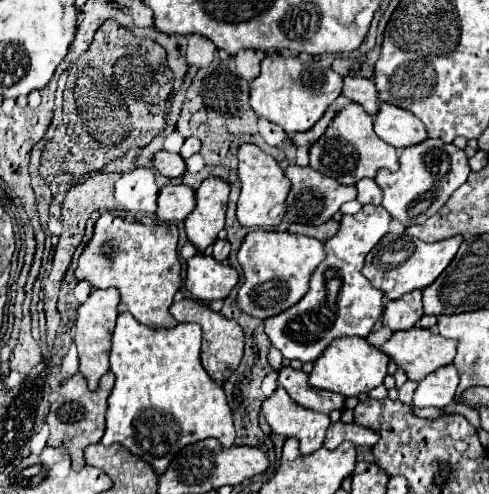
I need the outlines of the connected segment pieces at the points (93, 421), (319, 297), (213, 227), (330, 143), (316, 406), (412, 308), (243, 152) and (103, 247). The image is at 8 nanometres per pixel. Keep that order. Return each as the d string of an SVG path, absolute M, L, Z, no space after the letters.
M109 371L101 377L99 389L97 391L89 391L87 389L87 381L81 373L75 373L71 379L67 379L61 385L61 393L57 397L57 401L51 405L51 411L47 415L47 425L49 425L49 445L51 447L67 447L71 461L73 461L73 469L79 471L85 467L85 459L83 459L83 449L91 443L99 443L105 431L105 411L107 411L107 397L111 395L111 389L115 385L115 375Z
M365 205L357 215L343 215L341 229L325 243L323 263L311 275L309 293L285 313L265 321L267 337L285 359L299 359L301 363L315 361L337 337L367 337L377 317L383 313L383 293L363 277L361 267L365 255L389 231L389 221L391 215L381 205Z
M209 177L197 187L197 207L185 219L189 241L203 253L217 241L219 231L225 227L229 185L219 177Z
M349 103L347 107L343 107L337 113L335 121L329 125L325 135L311 147L309 155L311 155L309 165L315 171L319 171L323 175L329 175L329 177L333 177L335 181L339 181L343 185L355 185L363 177L373 179L379 169L389 169L389 171L399 169L397 149L387 145L379 137L375 137L373 117L367 115L367 111L357 103Z
M283 367L279 371L277 383L289 393L293 401L297 401L301 407L319 411L319 413L331 413L331 411L341 411L345 409L345 399L339 393L327 393L321 389L315 389L307 383L307 373L301 369L293 367Z
M415 289L397 301L389 301L383 313L383 323L393 331L411 329L423 317L421 291Z
M241 145L237 157L241 179L241 195L237 201L239 223L245 227L277 227L285 217L285 199L291 191L291 181L285 177L279 163L257 145Z
M103 213L95 223L93 239L79 257L77 279L87 279L97 289L117 287L121 291L119 311L129 311L139 323L159 329L175 327L169 307L181 287L181 261L177 255L179 231L173 223L129 223L113 213Z

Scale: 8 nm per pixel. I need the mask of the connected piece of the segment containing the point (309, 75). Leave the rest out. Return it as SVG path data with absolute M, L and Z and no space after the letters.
M267 55L261 63L261 73L251 81L251 107L259 117L281 125L289 135L311 129L341 95L343 77L333 69L323 69L315 61L301 63L297 57Z

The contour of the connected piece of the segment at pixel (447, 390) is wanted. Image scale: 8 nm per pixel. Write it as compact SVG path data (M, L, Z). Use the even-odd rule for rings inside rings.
M445 365L427 375L423 381L419 381L419 387L415 391L413 403L417 407L447 407L459 385L459 373L455 365Z

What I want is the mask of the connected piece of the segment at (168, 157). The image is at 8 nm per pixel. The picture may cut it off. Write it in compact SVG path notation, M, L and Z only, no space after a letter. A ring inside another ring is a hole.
M159 151L153 161L153 167L165 177L181 177L185 173L185 159L179 153Z

